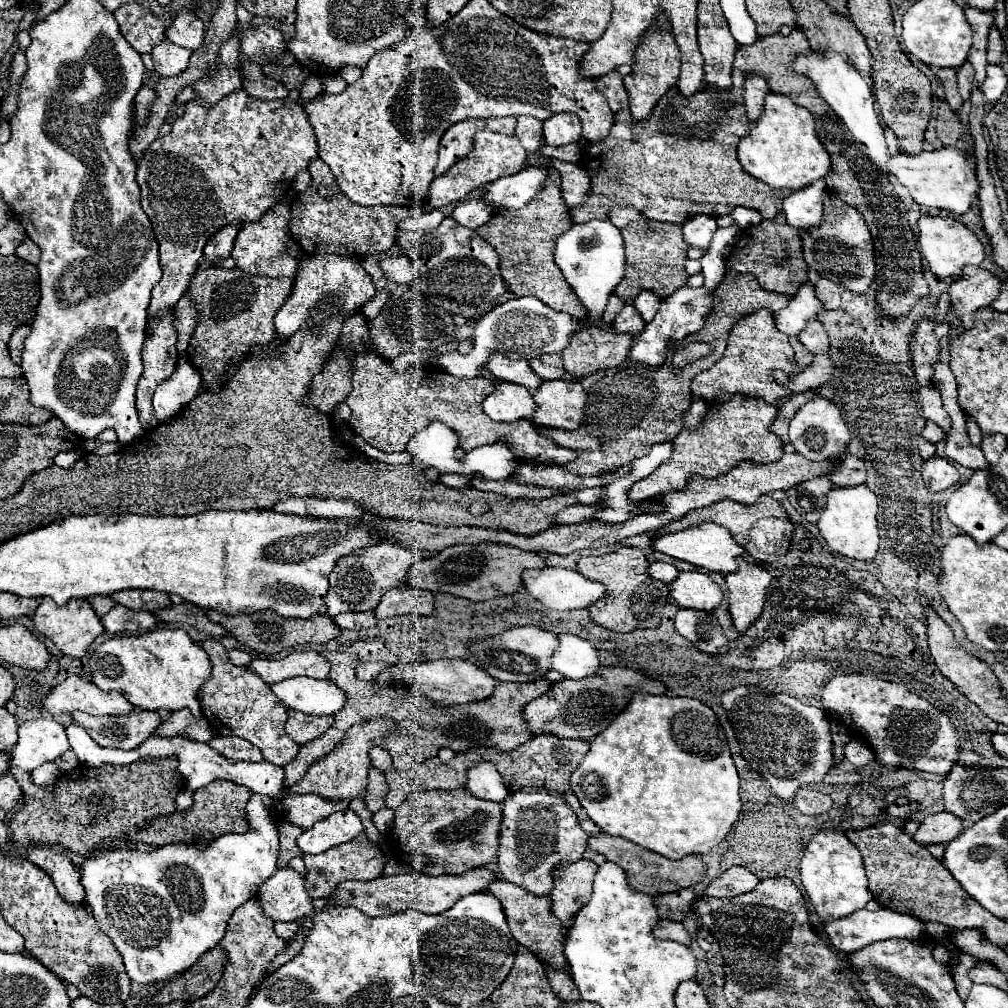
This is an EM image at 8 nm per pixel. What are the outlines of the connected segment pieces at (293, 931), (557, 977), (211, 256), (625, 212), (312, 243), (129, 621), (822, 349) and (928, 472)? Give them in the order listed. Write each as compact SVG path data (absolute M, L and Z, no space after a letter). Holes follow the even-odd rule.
M276 922L274 924L274 932L284 938L284 940L290 940L298 934L298 924L296 922Z
M546 968L546 974L548 974L552 990L556 992L556 996L562 1002L576 1002L576 1000L580 1000L580 992L576 990L576 984L572 982L570 974L566 974L562 970L552 970L552 968Z
M224 226L224 230L220 230L218 234L214 234L208 240L208 244L204 248L204 258L214 264L218 258L230 256L234 240L236 240L236 234L238 234L236 226Z
M614 208L612 214L610 214L610 222L616 226L616 228L624 228L628 226L628 222L636 222L636 218L644 218L642 214L638 214L634 208Z
M312 160L308 170L312 174L310 188L296 194L292 208L290 208L292 214L290 214L290 220L288 220L288 228L290 228L292 238L298 242L298 246L310 256L338 254L338 256L344 256L344 258L362 260L362 258L372 256L372 254L388 252L396 242L398 222L416 216L414 208L402 208L402 206L368 208L368 206L354 204L352 200L348 200L348 196L344 196L340 192L340 188L336 186L334 174L330 172L330 168L322 160ZM318 186L330 188L332 196L322 198L318 194Z
M114 606L108 614L100 618L104 632L118 634L118 632L130 632L130 634L142 634L152 630L158 620L152 612L144 610L130 610L126 606Z
M812 320L808 322L808 326L804 328L804 332L798 336L798 340L814 354L828 354L830 350L830 338L828 338L828 332L826 328L818 322L818 320Z
M940 456L926 460L922 468L924 468L924 482L932 492L946 490L946 488L954 486L960 478L956 466L952 462L948 462L946 458L940 458Z

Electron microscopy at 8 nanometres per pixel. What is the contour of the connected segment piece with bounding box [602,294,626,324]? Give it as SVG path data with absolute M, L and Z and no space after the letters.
M612 294L610 296L610 300L608 300L608 306L606 306L606 310L604 310L604 314L602 314L602 320L606 322L606 324L612 324L612 318L616 318L616 314L624 308L624 300L620 300L616 294Z

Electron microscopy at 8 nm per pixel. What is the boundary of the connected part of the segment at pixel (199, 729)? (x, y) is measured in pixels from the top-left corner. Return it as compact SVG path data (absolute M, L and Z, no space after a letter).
M182 708L178 712L170 712L168 718L152 732L152 736L176 736L186 732L192 740L200 740L200 742L208 742L214 734L210 730L210 726L202 726L202 720L196 720L188 708Z

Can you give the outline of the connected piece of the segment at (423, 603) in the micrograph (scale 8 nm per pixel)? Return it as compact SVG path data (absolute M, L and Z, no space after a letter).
M392 588L388 590L374 610L376 618L390 618L396 614L430 616L434 612L434 596L420 588Z

